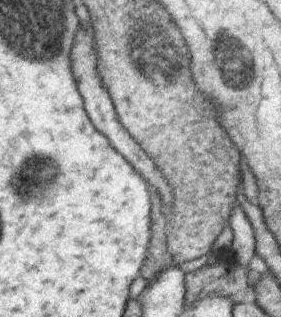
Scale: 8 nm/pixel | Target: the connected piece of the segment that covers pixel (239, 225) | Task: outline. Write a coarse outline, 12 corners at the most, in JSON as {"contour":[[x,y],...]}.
{"contour":[[239,203],[230,214],[231,249],[247,267],[256,254],[256,232]]}

